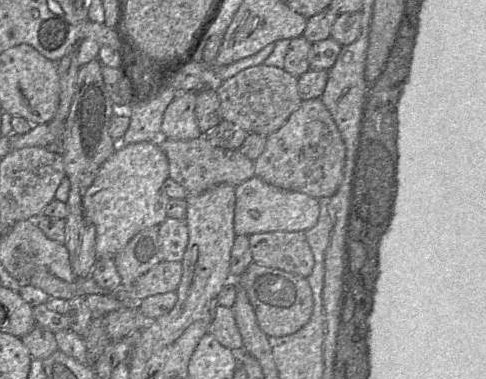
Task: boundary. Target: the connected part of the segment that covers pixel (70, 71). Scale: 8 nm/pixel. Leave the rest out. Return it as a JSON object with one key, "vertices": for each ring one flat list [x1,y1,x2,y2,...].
{"vertices":[[80,43,70,46,65,55,57,62,57,73,60,84,59,105,54,119,46,124,50,127,63,125,68,116,75,93,75,84,80,69,78,63,78,47]]}

